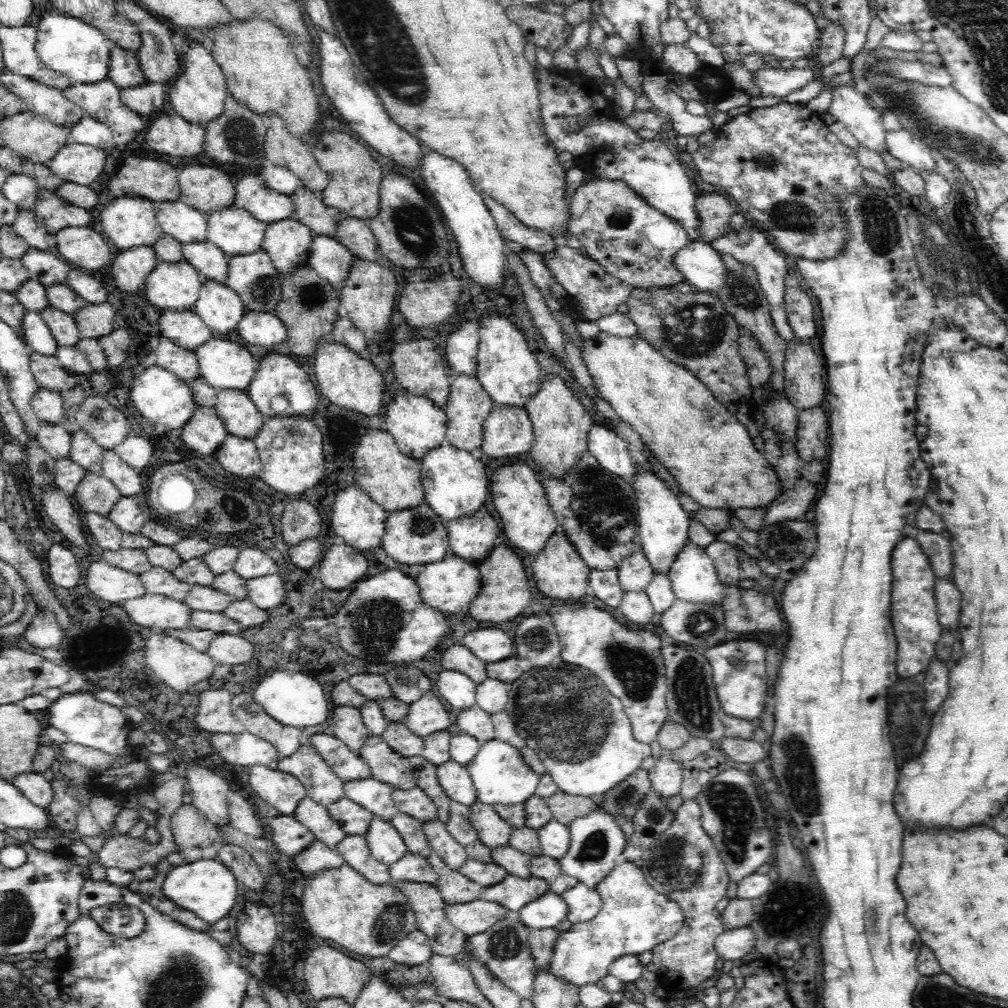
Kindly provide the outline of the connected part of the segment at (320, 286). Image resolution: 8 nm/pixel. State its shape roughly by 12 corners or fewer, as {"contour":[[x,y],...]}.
{"contour":[[307,265],[281,276],[274,308],[304,364],[333,331],[340,297]]}

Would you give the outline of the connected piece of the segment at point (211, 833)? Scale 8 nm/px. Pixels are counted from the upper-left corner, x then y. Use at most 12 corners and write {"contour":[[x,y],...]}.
{"contour":[[188,799],[170,821],[188,863],[216,859],[226,843]]}

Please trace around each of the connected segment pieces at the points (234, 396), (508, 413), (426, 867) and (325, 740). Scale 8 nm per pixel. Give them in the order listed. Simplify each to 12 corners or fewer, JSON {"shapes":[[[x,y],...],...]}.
{"shapes":[[[219,389],[230,436],[253,440],[264,415],[243,389]],[[494,403],[479,450],[514,460],[531,449],[524,406]],[[407,851],[389,865],[391,883],[410,880],[436,884],[427,858]],[[311,736],[311,745],[344,782],[370,777],[358,753],[339,738]]]}

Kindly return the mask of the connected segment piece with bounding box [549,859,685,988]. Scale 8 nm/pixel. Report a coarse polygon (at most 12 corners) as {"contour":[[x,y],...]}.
{"contour":[[621,859],[602,908],[560,932],[549,964],[580,988],[683,926],[680,905]]}

